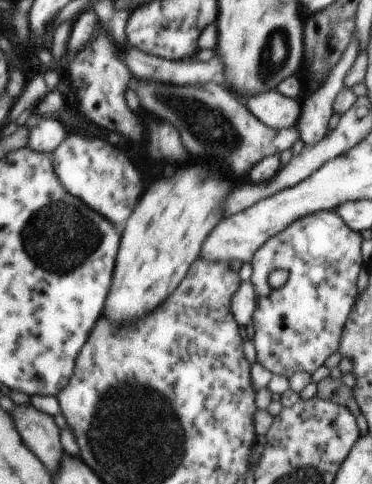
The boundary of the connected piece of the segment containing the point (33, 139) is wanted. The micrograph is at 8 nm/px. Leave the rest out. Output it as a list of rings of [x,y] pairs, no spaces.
[[[33,114],[26,122],[28,130],[28,148],[34,152],[53,152],[67,139],[69,133],[59,119]]]

